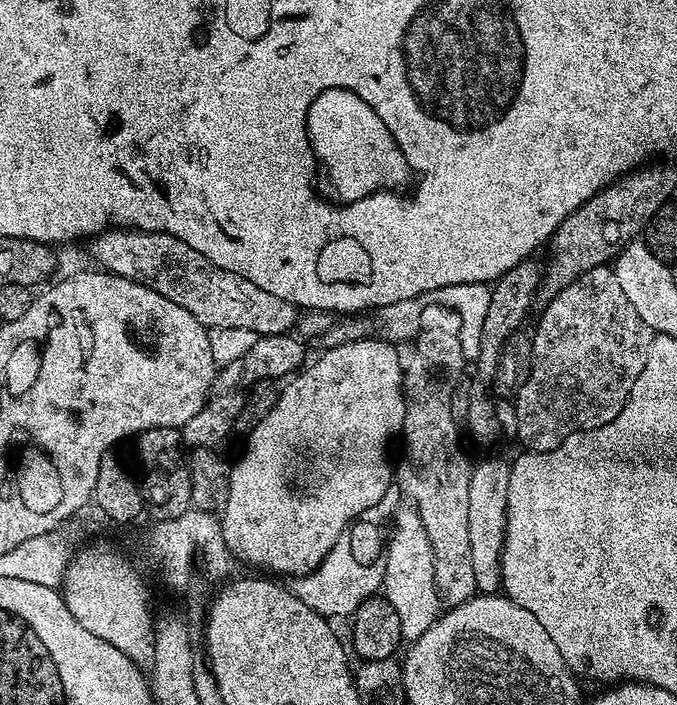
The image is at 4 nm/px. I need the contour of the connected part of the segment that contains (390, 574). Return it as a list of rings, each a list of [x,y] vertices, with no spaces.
[[[403,507],[397,510],[392,520],[392,533],[389,531],[386,536],[386,551],[382,557],[382,595],[398,613],[401,637],[411,642],[434,626],[436,617],[442,612],[442,601],[434,582],[434,550],[430,550],[426,526],[422,526],[422,518],[418,518],[415,508]]]

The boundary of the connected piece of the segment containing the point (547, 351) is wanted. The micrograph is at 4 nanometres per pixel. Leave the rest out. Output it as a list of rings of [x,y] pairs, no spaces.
[[[608,266],[582,274],[547,303],[536,333],[530,336],[532,369],[514,397],[516,432],[529,452],[549,452],[570,438],[570,434],[606,426],[606,422],[618,418],[634,390],[634,382],[638,382],[638,374],[642,374],[642,366],[646,366],[646,354],[650,354],[654,335],[652,328],[638,318],[638,310],[630,306],[622,286],[618,286],[615,271]]]

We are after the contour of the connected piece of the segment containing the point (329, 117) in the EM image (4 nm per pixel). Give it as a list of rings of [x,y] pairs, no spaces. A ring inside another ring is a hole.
[[[358,94],[321,96],[308,111],[308,143],[322,169],[322,176],[328,179],[328,188],[333,196],[331,199],[347,202],[373,196],[375,192],[403,189],[408,176],[410,180],[410,169],[390,130],[376,127],[355,132],[352,120],[356,124],[368,124],[376,120],[374,110],[370,110]]]

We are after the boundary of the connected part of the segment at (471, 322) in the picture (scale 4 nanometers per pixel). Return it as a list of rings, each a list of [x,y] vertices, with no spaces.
[[[455,283],[454,286],[440,287],[438,290],[430,291],[424,296],[414,299],[406,299],[403,302],[391,303],[379,309],[381,335],[390,342],[402,343],[402,340],[411,341],[420,332],[422,310],[429,304],[442,305],[454,310],[459,316],[459,342],[465,361],[474,362],[481,350],[481,338],[483,321],[486,319],[488,306],[490,306],[489,285],[480,283]]]

